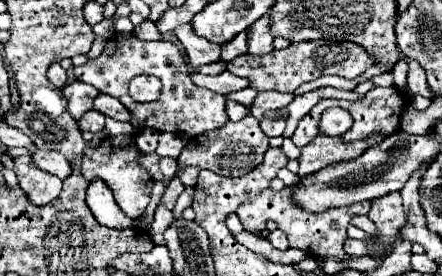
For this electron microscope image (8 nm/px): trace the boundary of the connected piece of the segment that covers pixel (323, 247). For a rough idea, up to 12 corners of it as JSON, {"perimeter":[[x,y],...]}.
{"perimeter":[[267,188],[239,206],[243,228],[269,234],[273,220],[291,248],[345,258],[345,226],[371,202],[321,214],[295,204],[291,188]]}

